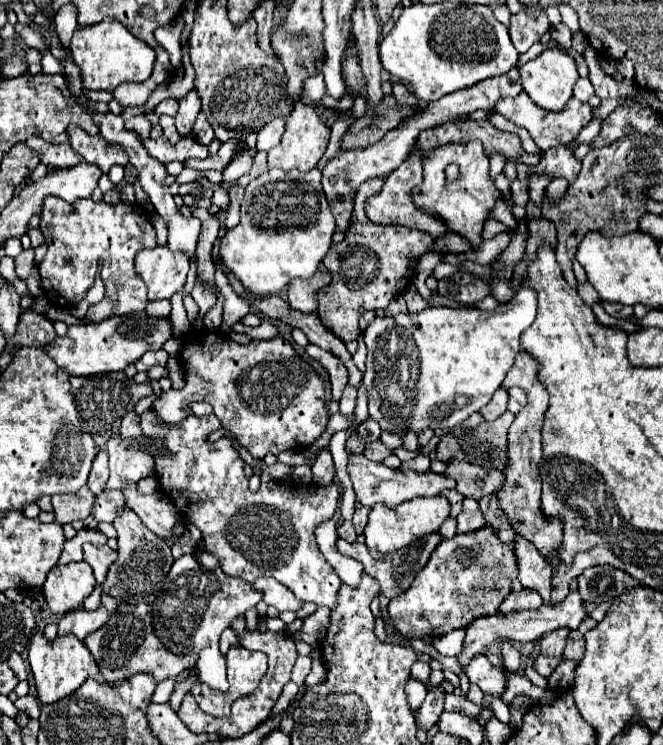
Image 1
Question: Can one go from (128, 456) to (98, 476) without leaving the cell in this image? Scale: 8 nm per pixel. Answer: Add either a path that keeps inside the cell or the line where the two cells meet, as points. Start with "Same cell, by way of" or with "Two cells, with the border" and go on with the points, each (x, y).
Two cells, with the border (105, 449), (108, 455), (108, 466), (110, 469), (110, 475), (105, 490)

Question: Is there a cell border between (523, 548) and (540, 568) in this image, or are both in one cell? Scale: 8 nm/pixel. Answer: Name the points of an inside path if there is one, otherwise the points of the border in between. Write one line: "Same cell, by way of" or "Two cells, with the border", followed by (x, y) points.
Same cell, by way of (532, 557)

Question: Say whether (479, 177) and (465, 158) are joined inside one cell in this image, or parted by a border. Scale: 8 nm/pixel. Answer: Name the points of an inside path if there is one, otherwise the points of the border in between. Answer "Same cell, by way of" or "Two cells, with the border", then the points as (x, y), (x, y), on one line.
Same cell, by way of (474, 177), (474, 162)

